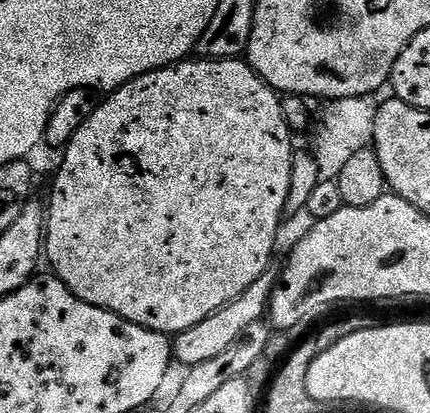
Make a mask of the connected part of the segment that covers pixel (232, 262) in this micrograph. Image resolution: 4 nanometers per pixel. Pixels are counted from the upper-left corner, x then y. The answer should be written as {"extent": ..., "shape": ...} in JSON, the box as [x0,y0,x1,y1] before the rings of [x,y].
{"extent":[43,59,295,335],"shape":[[[186,59],[159,71],[139,75],[123,87],[112,90],[106,97],[109,98],[106,101],[104,98],[98,104],[95,115],[91,115],[91,119],[87,119],[87,123],[75,131],[71,143],[63,150],[65,158],[57,169],[57,178],[53,181],[53,190],[47,200],[43,257],[47,265],[49,261],[53,268],[50,269],[52,276],[58,277],[76,297],[83,299],[83,303],[111,311],[124,321],[144,329],[176,335],[187,331],[187,327],[195,327],[195,323],[203,323],[203,319],[227,307],[231,299],[239,299],[239,295],[243,295],[243,291],[247,291],[247,287],[251,287],[259,275],[271,268],[272,261],[269,260],[277,245],[281,217],[286,216],[287,191],[291,191],[295,137],[283,117],[282,98],[277,90],[272,89],[245,59]]]}

